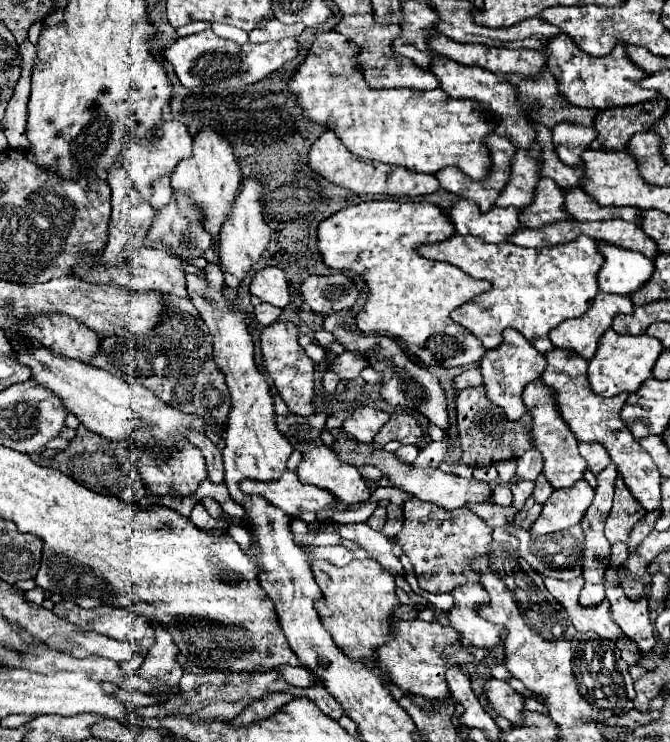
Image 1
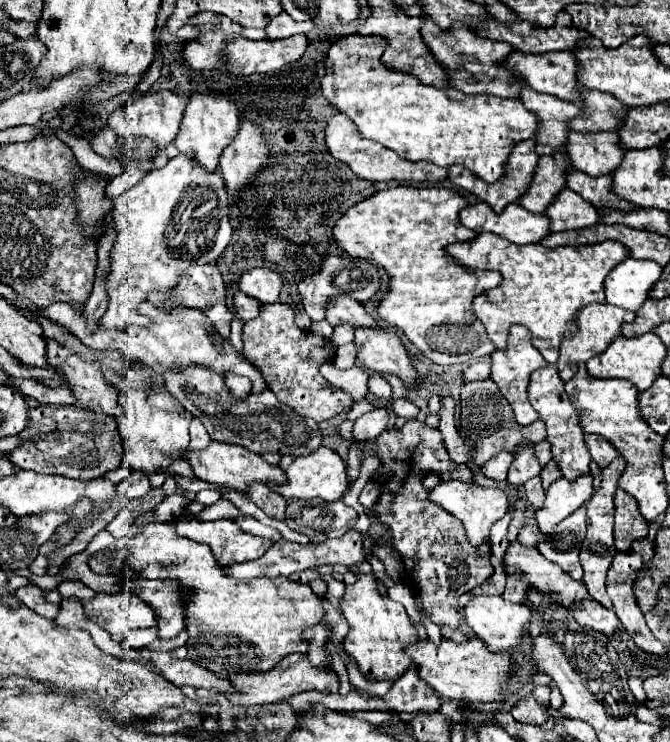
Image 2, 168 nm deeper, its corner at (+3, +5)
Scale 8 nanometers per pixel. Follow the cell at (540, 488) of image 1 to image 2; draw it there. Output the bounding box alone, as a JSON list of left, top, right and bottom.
[541,460,563,490]

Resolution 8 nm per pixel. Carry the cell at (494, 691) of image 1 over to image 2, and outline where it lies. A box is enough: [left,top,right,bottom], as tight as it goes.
[511,686,549,726]

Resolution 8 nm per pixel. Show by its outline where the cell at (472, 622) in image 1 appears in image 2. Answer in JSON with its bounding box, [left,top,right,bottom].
[463,596,531,652]

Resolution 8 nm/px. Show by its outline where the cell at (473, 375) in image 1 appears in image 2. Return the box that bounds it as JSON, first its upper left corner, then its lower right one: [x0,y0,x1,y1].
[463,358,491,380]

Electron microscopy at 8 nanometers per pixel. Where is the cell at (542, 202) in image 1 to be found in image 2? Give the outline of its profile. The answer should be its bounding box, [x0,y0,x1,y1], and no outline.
[545,188,601,232]

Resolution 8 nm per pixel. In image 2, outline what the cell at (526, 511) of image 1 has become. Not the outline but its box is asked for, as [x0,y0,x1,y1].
[523,476,545,508]

